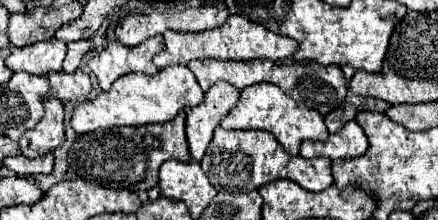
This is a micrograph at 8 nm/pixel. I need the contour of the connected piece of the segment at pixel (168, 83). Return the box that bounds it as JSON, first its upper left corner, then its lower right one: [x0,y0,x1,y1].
[72,65,204,133]

